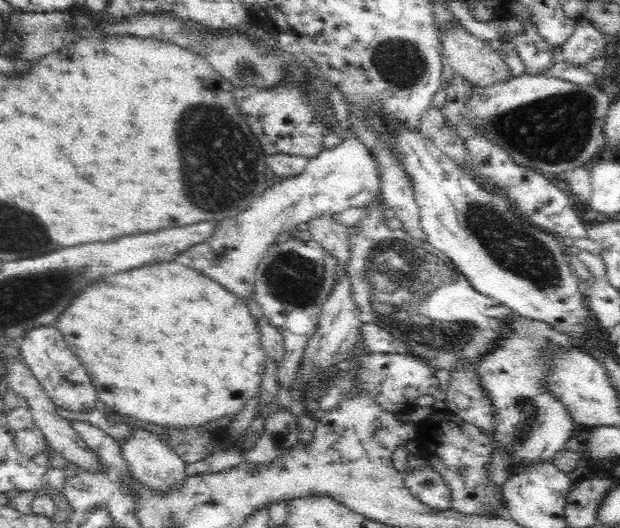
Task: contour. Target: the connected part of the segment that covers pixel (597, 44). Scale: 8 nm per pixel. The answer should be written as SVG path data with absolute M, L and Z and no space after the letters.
M581 18L576 24L574 34L561 46L559 59L569 66L586 69L591 61L603 58L604 35L586 19Z

